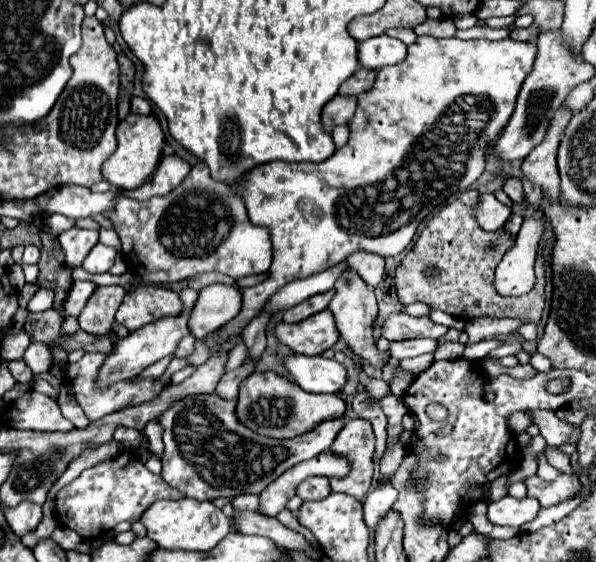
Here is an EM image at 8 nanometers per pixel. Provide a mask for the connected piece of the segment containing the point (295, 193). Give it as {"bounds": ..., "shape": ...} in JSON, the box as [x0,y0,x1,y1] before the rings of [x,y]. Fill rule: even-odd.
{"bounds":[225,36,537,332],"shape":[[[421,36],[415,40],[415,44],[409,46],[407,50],[407,58],[397,64],[397,66],[387,66],[383,70],[379,70],[375,86],[365,92],[363,96],[359,96],[359,104],[357,104],[357,112],[351,120],[351,136],[347,146],[339,148],[335,152],[335,156],[329,156],[329,160],[323,162],[271,162],[271,164],[259,164],[259,168],[251,168],[251,172],[247,172],[247,180],[243,180],[243,202],[247,206],[249,212],[249,220],[255,226],[265,226],[271,232],[271,242],[273,242],[273,264],[269,268],[269,278],[253,288],[245,288],[243,290],[243,308],[241,312],[225,326],[227,332],[243,332],[243,328],[259,314],[259,308],[263,308],[263,304],[267,304],[267,296],[271,296],[271,292],[277,292],[279,288],[283,288],[283,284],[289,284],[291,280],[299,280],[299,278],[307,278],[311,274],[323,272],[335,264],[341,264],[349,254],[353,254],[355,250],[365,250],[365,252],[375,252],[379,256],[397,256],[399,252],[405,250],[405,246],[413,240],[413,234],[419,226],[419,222],[439,204],[443,204],[451,194],[459,194],[463,190],[467,190],[481,174],[485,168],[485,148],[487,144],[499,134],[499,128],[503,128],[507,124],[507,120],[511,118],[511,112],[515,108],[515,100],[519,94],[519,88],[523,84],[523,80],[527,78],[527,74],[533,68],[537,56],[537,46],[535,42],[515,42],[511,38],[499,40],[499,42],[489,42],[489,40],[459,40],[459,38],[433,38],[433,36]]]}

